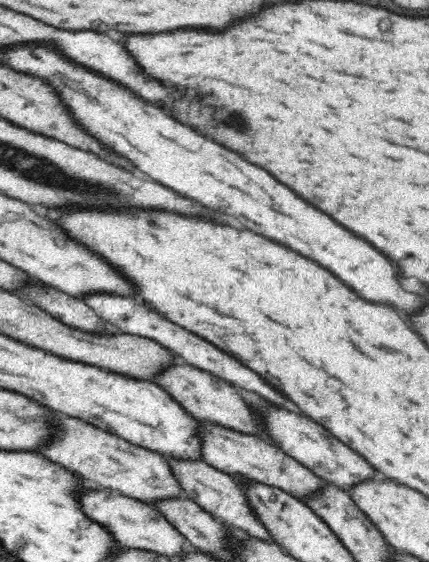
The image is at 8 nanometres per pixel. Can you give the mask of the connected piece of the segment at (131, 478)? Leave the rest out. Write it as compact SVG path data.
M53 410L48 412L50 412L47 415L47 425L51 429L50 440L37 452L51 462L64 466L82 478L85 483L118 491L148 505L149 502L153 504L153 500L183 495L177 479L169 469L167 459L162 454L131 445L125 438L111 434L80 418Z

